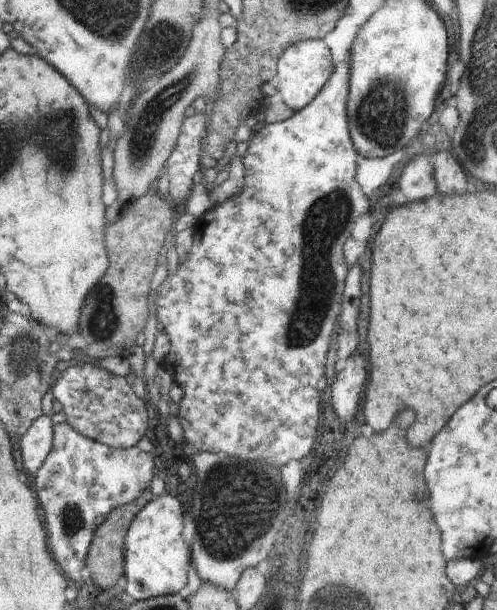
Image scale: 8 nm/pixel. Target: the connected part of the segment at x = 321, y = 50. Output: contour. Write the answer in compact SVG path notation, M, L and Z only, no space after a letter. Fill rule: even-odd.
M304 40L289 45L279 57L277 63L277 72L275 75L274 85L278 90L277 96L295 112L299 112L303 107L306 107L320 93L320 90L326 85L333 72L331 51L325 44L324 40Z

